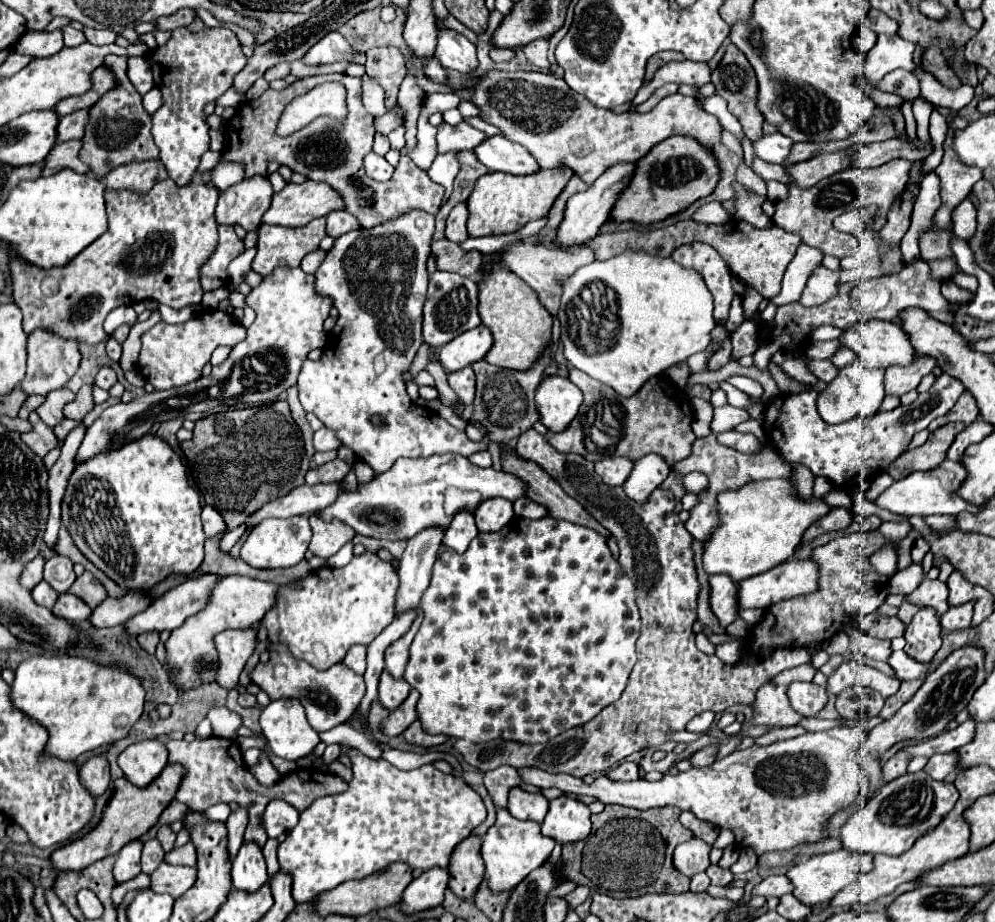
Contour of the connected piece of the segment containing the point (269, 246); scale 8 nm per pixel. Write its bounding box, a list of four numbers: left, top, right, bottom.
[251,218,325,276]

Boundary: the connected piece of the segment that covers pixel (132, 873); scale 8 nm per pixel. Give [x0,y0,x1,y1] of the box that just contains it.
[113,840,143,884]

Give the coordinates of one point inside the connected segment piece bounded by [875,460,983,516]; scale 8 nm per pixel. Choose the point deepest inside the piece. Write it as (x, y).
(919, 493)

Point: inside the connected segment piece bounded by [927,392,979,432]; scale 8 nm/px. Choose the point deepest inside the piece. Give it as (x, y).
(965, 410)

